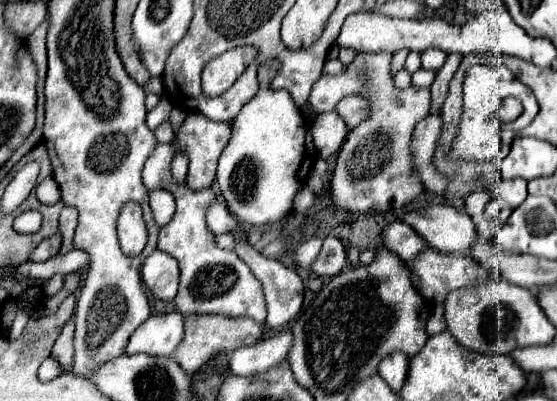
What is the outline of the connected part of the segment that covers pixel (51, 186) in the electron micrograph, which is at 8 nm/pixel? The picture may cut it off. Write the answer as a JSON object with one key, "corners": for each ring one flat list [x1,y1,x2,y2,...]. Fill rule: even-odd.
{"corners":[[46,177,38,189,36,189,36,197,42,201,42,203,56,203,60,199,60,191,58,191,58,185,52,177]]}

